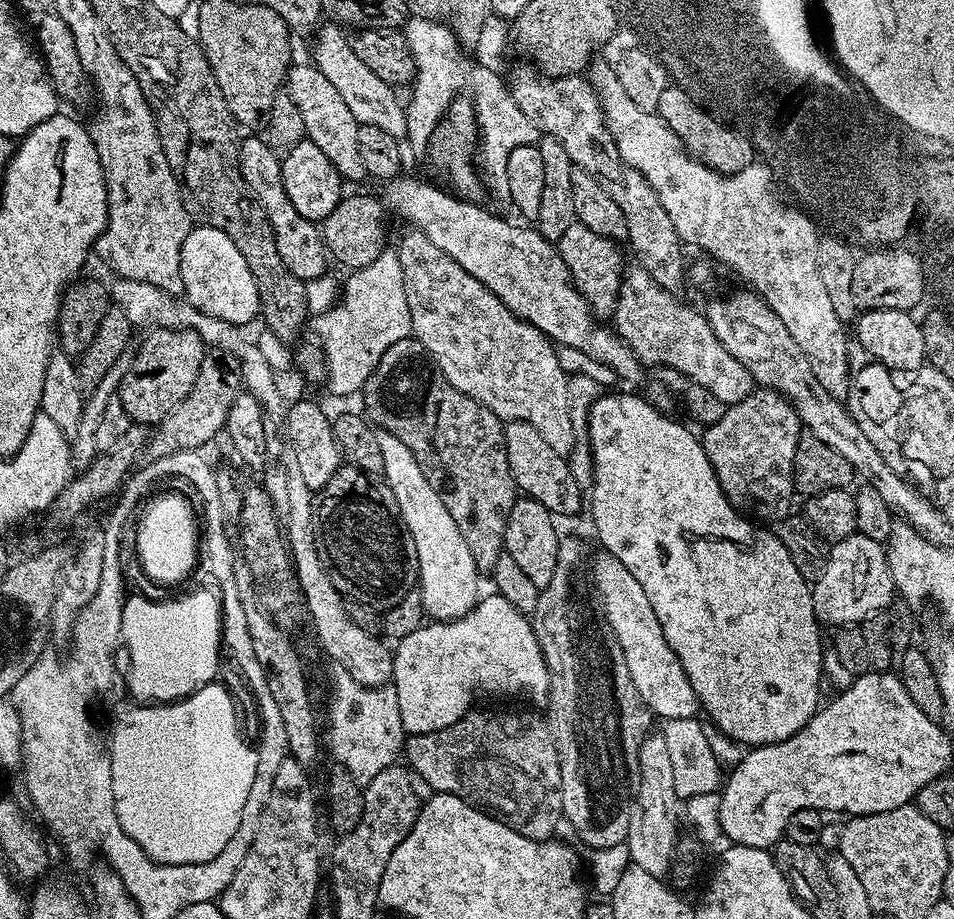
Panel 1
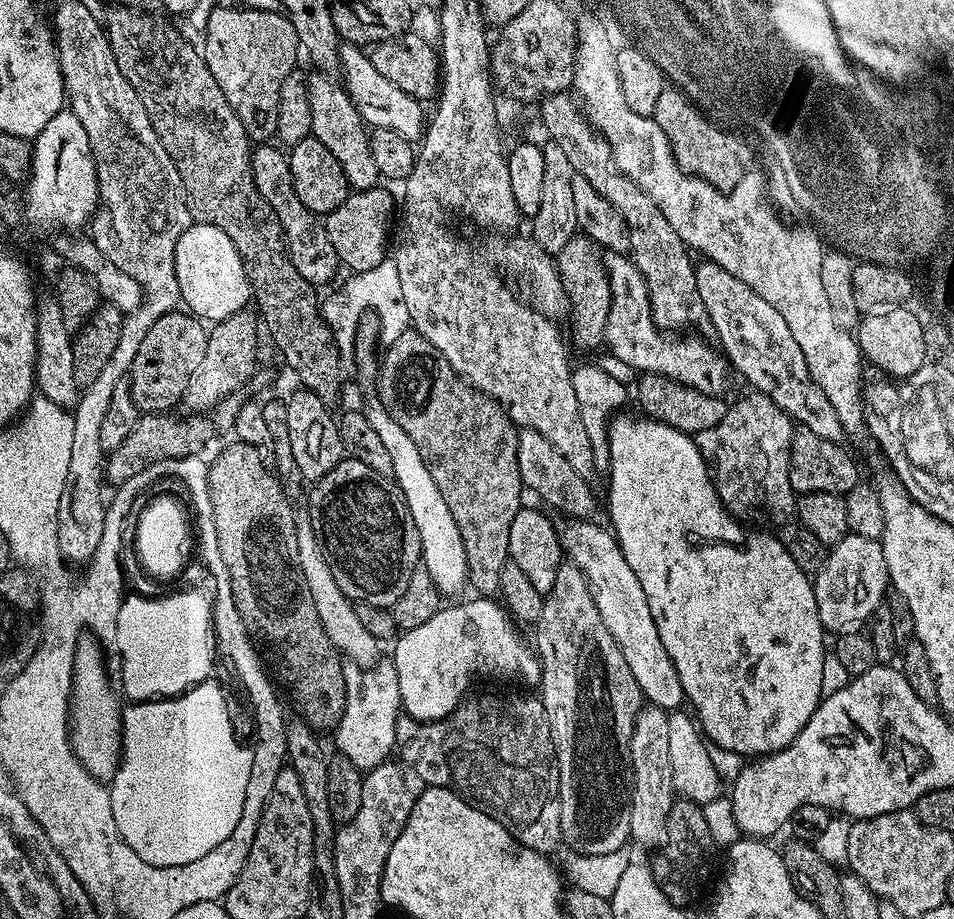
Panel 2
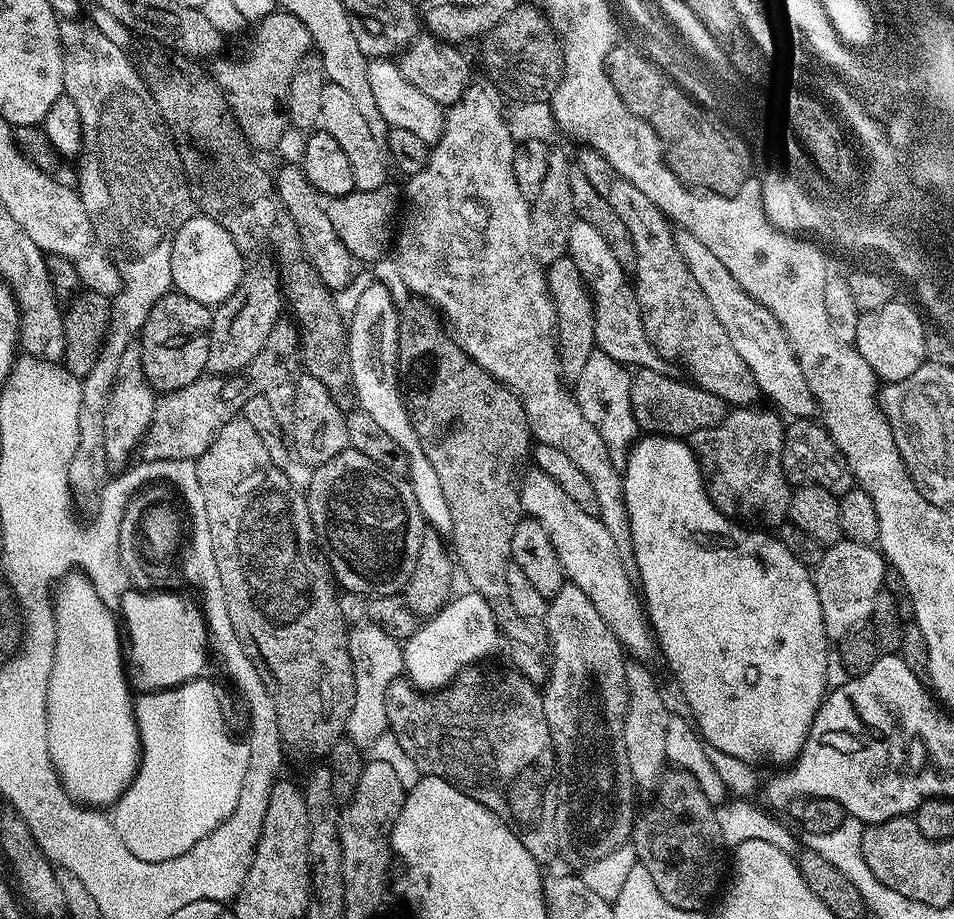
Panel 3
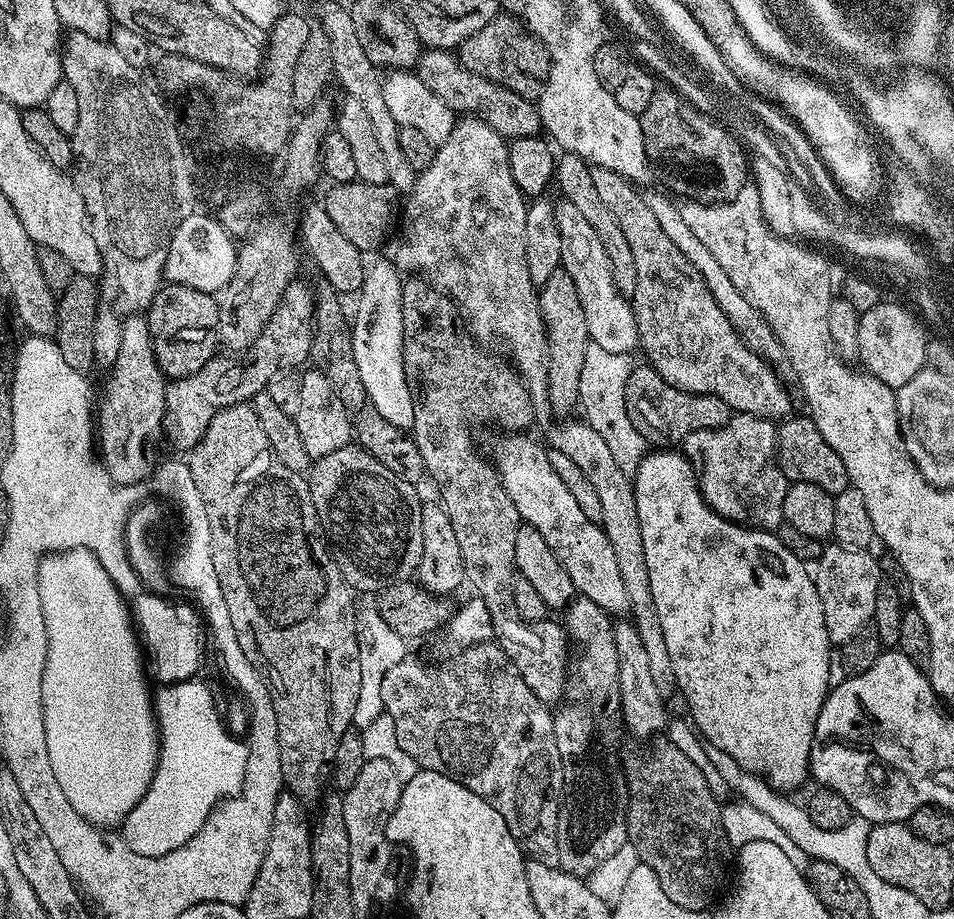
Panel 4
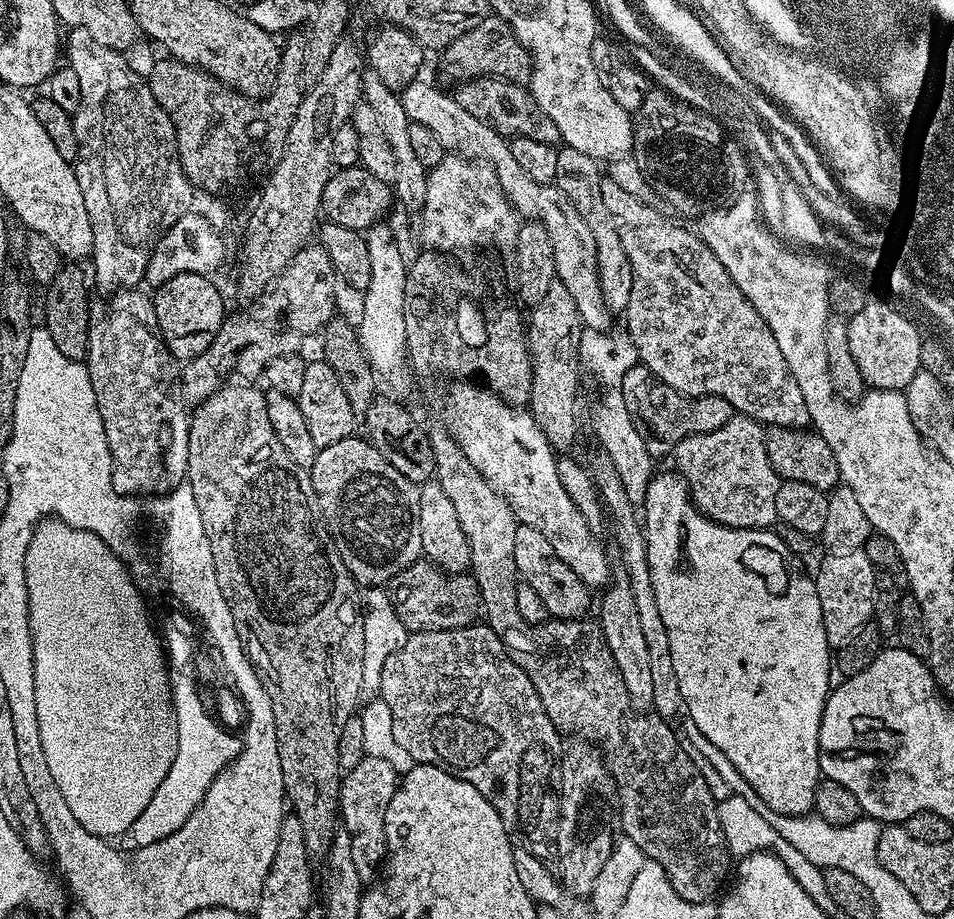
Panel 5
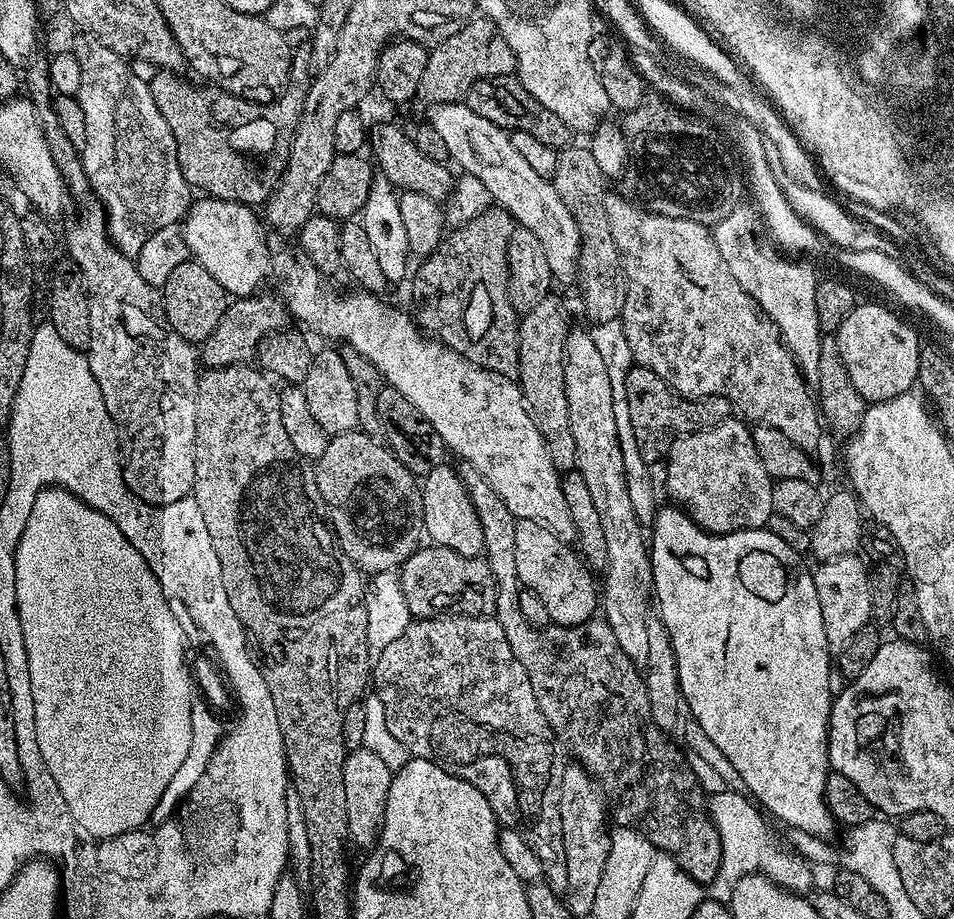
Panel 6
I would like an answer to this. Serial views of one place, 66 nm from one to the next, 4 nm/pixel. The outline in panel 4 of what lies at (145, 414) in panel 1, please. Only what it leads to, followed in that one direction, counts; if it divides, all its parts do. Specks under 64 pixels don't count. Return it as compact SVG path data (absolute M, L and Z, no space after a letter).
M165 283L156 291L152 305L146 310L146 319L156 360L169 381L194 374L217 355L218 300L213 293Z

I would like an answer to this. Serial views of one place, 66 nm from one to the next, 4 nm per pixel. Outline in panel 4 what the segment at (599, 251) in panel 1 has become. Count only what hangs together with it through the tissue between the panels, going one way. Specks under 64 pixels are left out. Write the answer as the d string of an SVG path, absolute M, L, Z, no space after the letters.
M562 270L551 274L544 284L539 285L538 295L544 328L548 331L547 407L553 408L557 417L564 418L575 413L580 403L578 382L582 378L584 351L590 342L586 330L586 314L582 310L582 302L578 302L578 290L574 290L574 281L570 274Z

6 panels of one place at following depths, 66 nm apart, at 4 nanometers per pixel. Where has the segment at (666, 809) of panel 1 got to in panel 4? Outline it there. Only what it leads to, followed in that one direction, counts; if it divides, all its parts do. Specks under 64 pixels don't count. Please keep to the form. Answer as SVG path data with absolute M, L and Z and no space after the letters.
M620 618L612 625L614 630L614 646L618 650L618 684L620 686L620 715L623 727L632 736L640 740L651 741L659 737L667 729L670 713L666 698L658 690L658 685L650 671L646 646L638 634L636 625L631 619Z

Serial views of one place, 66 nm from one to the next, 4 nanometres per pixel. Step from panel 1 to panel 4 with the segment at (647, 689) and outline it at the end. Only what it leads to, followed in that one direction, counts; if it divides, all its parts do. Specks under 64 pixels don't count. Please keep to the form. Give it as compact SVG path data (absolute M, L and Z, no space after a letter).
M524 434L505 436L508 437L493 446L490 459L496 465L502 486L506 494L510 494L510 502L514 502L514 510L518 510L521 521L546 538L546 546L554 550L579 595L590 598L590 602L609 614L627 613L626 586L622 586L622 574L618 570L618 561L614 559L614 546L610 546L610 538L606 538L599 523L582 514L582 506L578 506L574 494L566 490L566 482L554 474L548 448L536 440L527 440Z

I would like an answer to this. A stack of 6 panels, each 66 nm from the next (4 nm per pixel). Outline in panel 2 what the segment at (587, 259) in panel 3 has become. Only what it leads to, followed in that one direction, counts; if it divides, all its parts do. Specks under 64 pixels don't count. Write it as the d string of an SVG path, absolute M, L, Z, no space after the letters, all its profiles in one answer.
M605 251L603 253L604 265L610 278L610 314L606 314L606 330L604 331L604 344L607 351L614 354L614 358L622 358L635 368L637 373L653 372L659 376L670 378L674 382L682 382L694 390L702 390L702 394L711 396L724 396L728 388L728 372L730 365L728 360L717 349L711 348L704 340L699 340L699 335L684 334L679 340L679 335L669 334L667 331L660 329L652 317L652 307L648 297L648 287L638 270L638 266L625 253Z

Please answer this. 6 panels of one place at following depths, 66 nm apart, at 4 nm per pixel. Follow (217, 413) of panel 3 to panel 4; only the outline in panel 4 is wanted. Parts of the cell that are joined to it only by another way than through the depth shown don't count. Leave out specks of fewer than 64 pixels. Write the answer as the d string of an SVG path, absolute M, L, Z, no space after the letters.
M299 280L289 284L287 290L284 291L280 304L275 308L274 314L271 315L266 326L263 328L262 334L257 336L254 344L248 350L250 358L242 372L239 388L242 389L243 396L236 394L219 394L222 390L222 364L218 358L208 360L206 366L195 371L194 374L185 376L182 379L169 381L164 389L164 433L165 439L178 450L189 452L200 441L206 426L213 420L216 411L226 408L230 405L241 403L242 398L246 400L255 399L256 395L265 391L274 380L276 380L283 372L289 371L288 368L300 365L311 357L312 334L315 323L315 295L313 289L306 288L305 284Z

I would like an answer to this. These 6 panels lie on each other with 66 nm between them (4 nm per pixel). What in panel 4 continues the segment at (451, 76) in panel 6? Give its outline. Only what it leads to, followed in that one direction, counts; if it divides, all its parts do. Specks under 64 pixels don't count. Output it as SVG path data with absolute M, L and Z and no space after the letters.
M498 14L489 24L482 26L478 34L470 34L458 49L458 60L463 67L485 76L490 82L506 86L514 90L514 94L522 94L522 98L535 101L544 93L544 84L548 80L548 48L533 32L528 31L526 25L515 16Z

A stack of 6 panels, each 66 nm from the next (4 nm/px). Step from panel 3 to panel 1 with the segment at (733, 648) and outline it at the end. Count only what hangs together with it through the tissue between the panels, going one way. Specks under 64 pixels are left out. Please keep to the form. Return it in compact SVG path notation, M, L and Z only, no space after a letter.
M620 391L600 395L588 409L586 421L588 440L592 443L592 464L596 467L592 472L592 520L596 523L599 547L618 558L618 562L622 562L622 566L626 566L626 570L630 570L630 574L634 574L634 578L642 582L642 590L646 590L646 598L650 598L650 606L654 606L654 614L662 626L662 634L666 642L670 642L670 650L678 654L682 670L686 670L686 678L690 678L690 686L694 686L699 707L708 715L707 719L722 734L745 746L767 746L782 742L802 731L822 704L820 676L822 680L826 648L825 645L820 645L822 625L814 614L810 584L799 574L790 554L786 554L786 546L782 546L775 531L745 518L728 501L714 474L714 466L710 466L710 458L706 458L704 445L698 439L697 433L695 436L690 429L683 428L676 420L671 420L671 415L659 412L643 395L631 396L628 392Z

